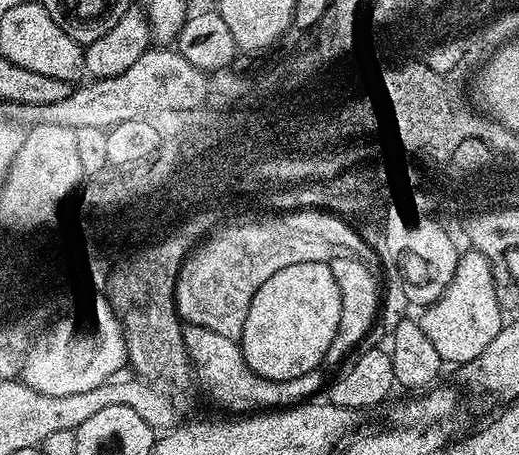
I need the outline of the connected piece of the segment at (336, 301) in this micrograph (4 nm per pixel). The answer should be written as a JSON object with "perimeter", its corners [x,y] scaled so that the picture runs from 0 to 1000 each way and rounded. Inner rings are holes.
{"perimeter":[[[605,574],[559,578],[489,644],[459,756],[489,820],[528,837],[551,837],[624,798],[657,697],[659,653],[647,596]]]}

